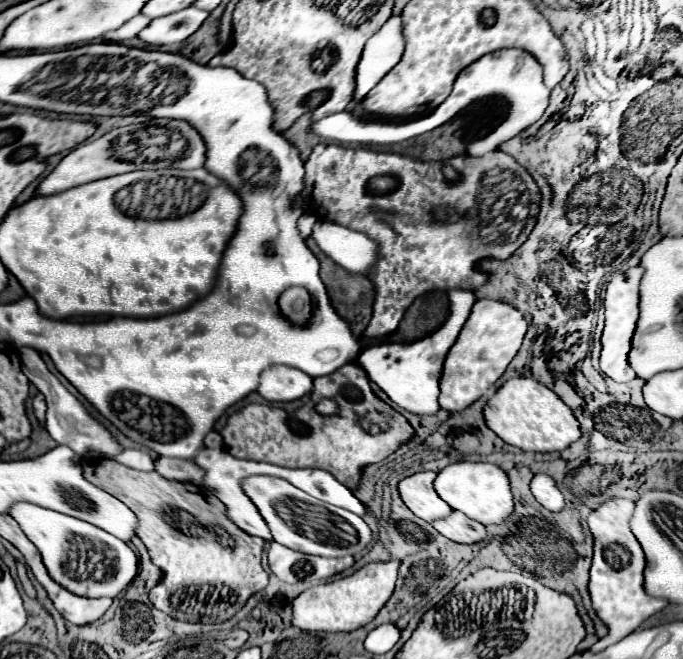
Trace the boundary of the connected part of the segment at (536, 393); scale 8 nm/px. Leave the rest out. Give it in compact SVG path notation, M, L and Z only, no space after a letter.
M509 379L485 405L487 427L505 443L531 453L563 451L581 437L579 423L573 411L545 385L535 379Z

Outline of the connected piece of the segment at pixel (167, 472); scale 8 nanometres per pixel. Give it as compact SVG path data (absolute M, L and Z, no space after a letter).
M157 457L155 471L171 481L189 481L195 485L203 483L203 469L197 467L191 459L175 459L175 457Z

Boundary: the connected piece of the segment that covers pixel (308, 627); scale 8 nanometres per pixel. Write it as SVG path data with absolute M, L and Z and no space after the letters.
M399 561L369 563L353 575L303 591L293 601L293 625L303 631L355 631L375 619L393 593Z

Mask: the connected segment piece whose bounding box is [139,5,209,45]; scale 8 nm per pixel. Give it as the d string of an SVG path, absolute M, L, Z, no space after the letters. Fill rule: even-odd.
M187 7L177 13L171 13L167 17L153 19L141 33L139 39L143 39L149 45L171 45L181 43L189 35L193 35L201 23L207 19L207 11L201 11L197 7Z

